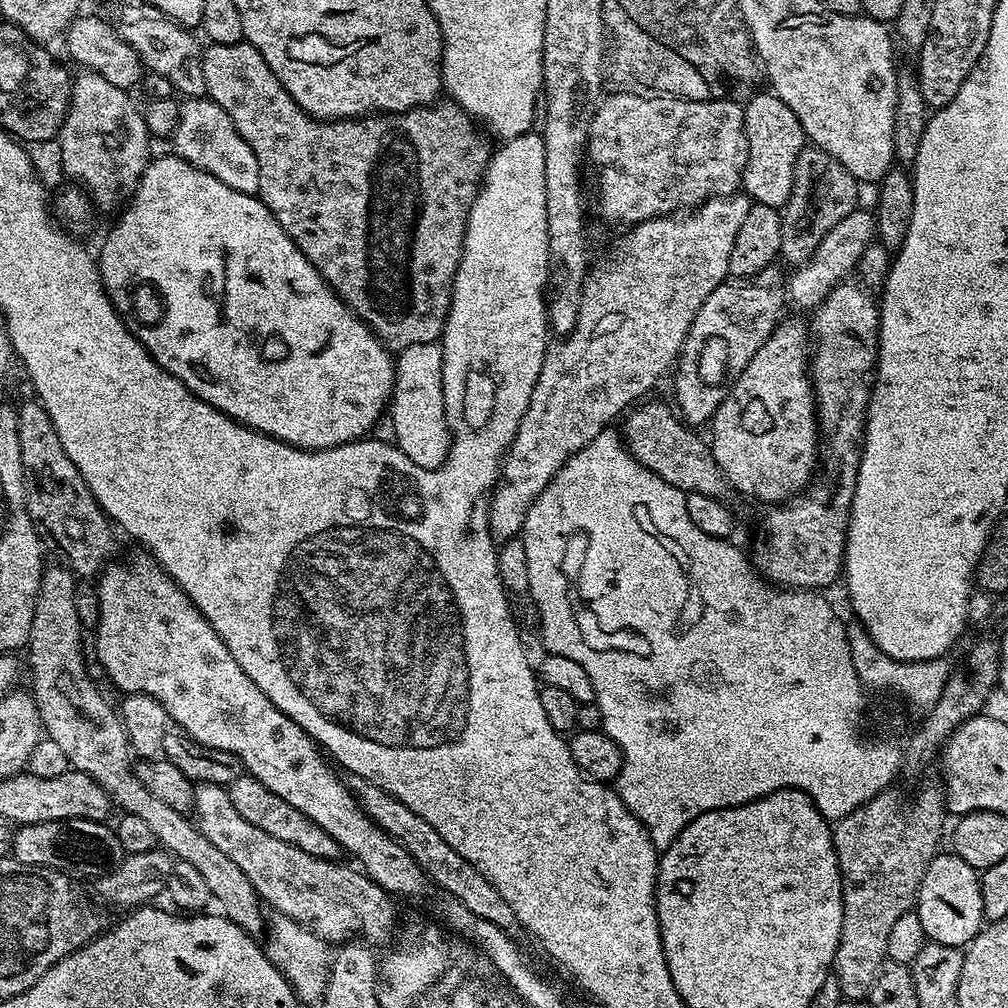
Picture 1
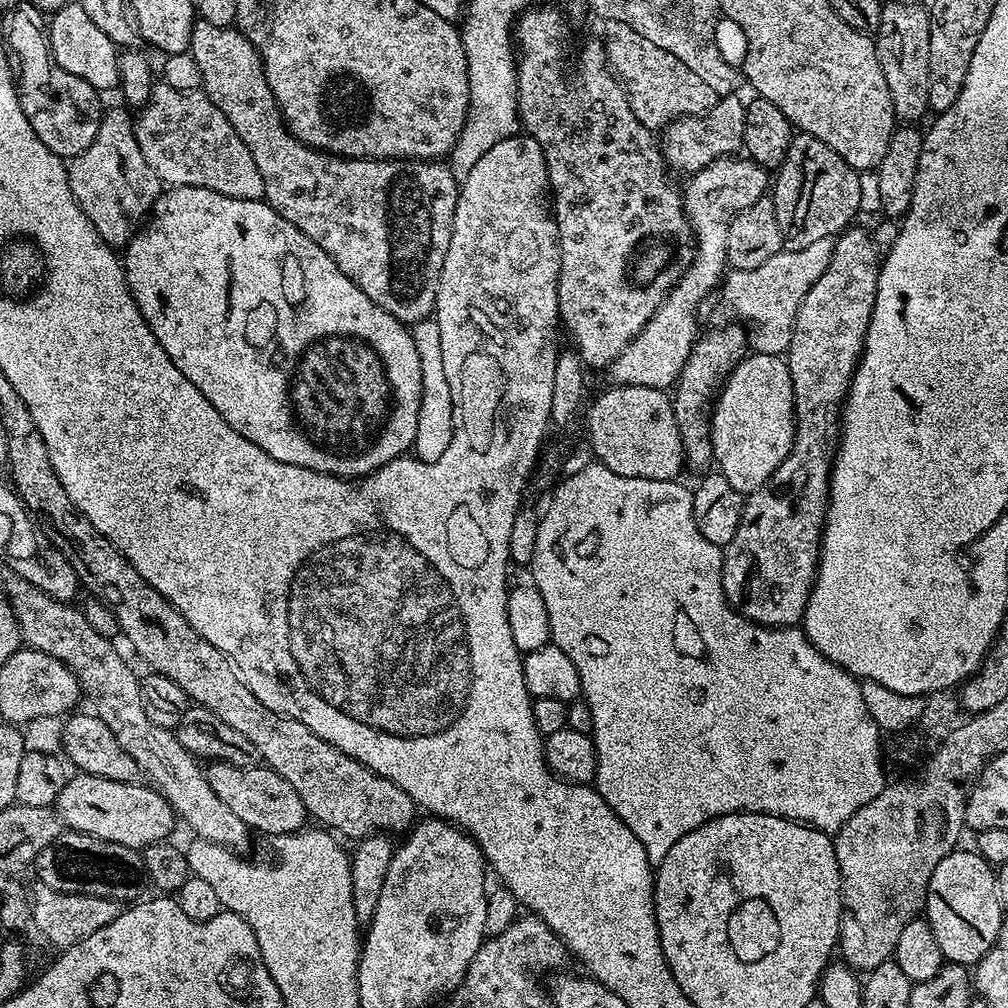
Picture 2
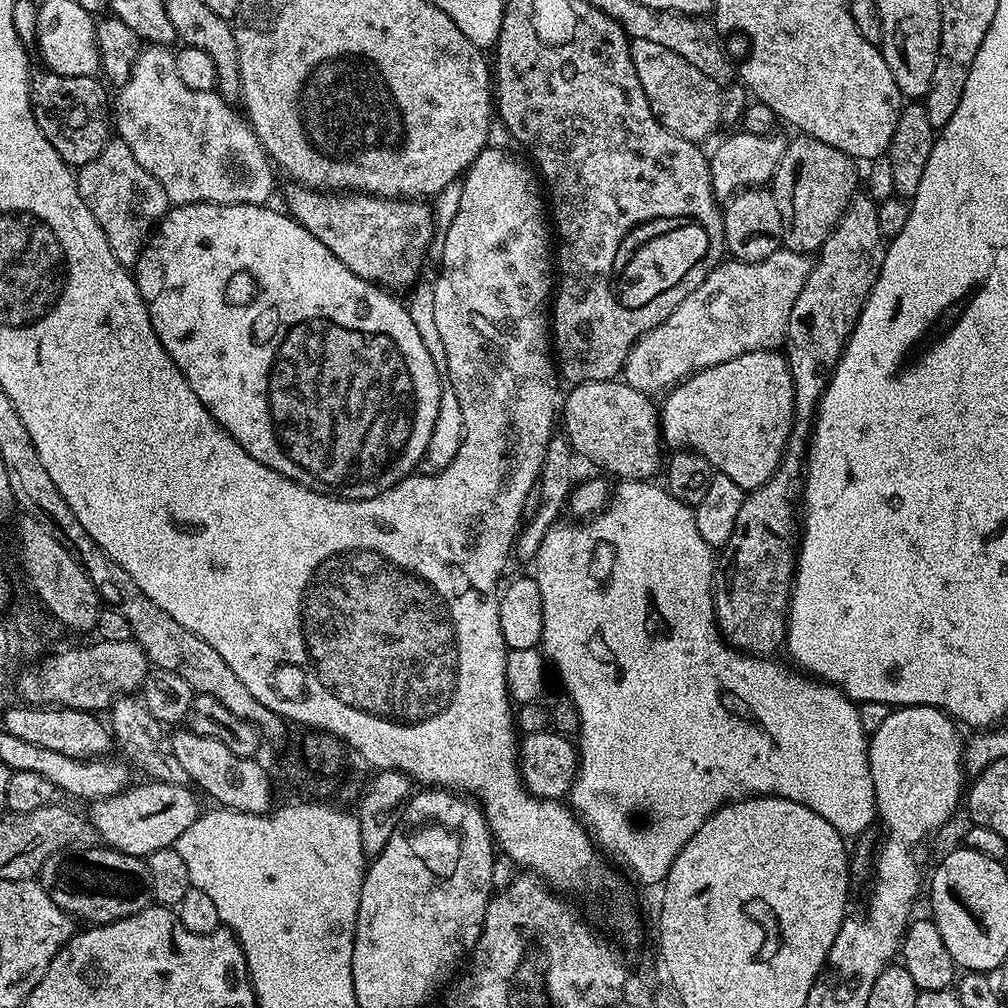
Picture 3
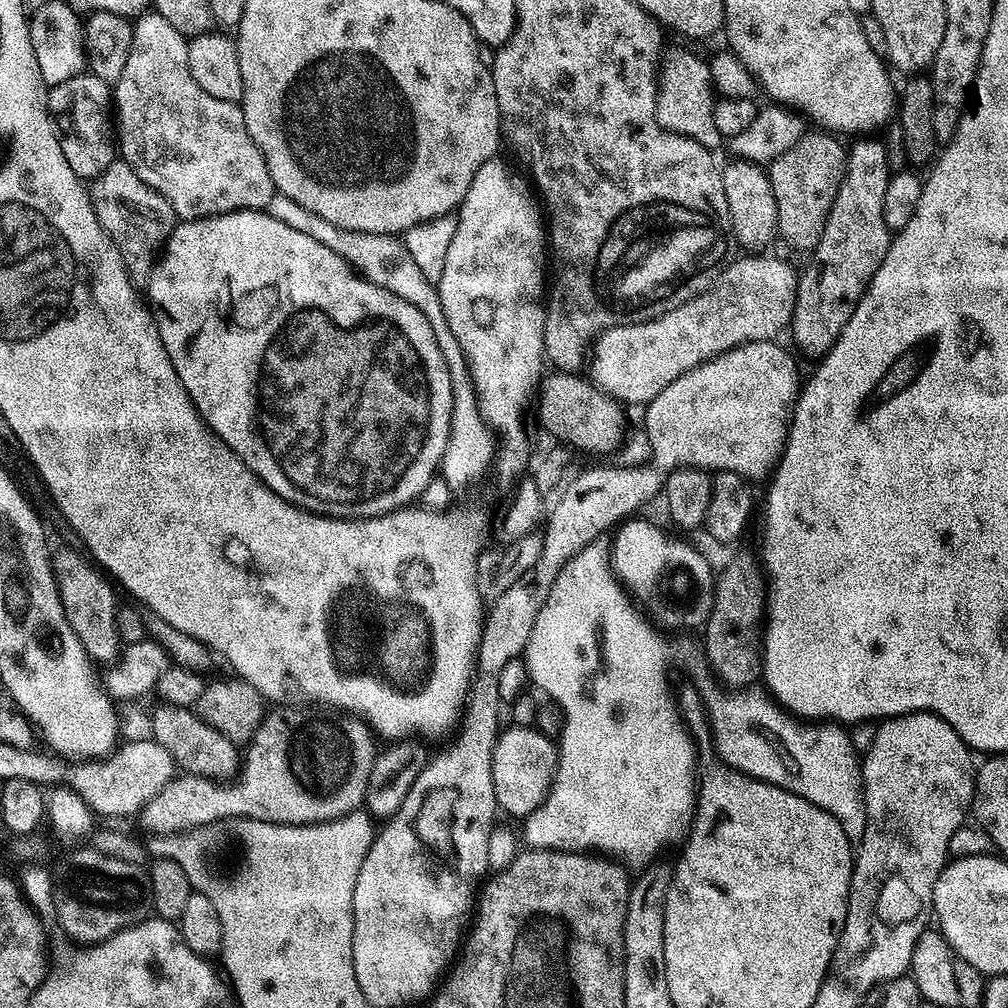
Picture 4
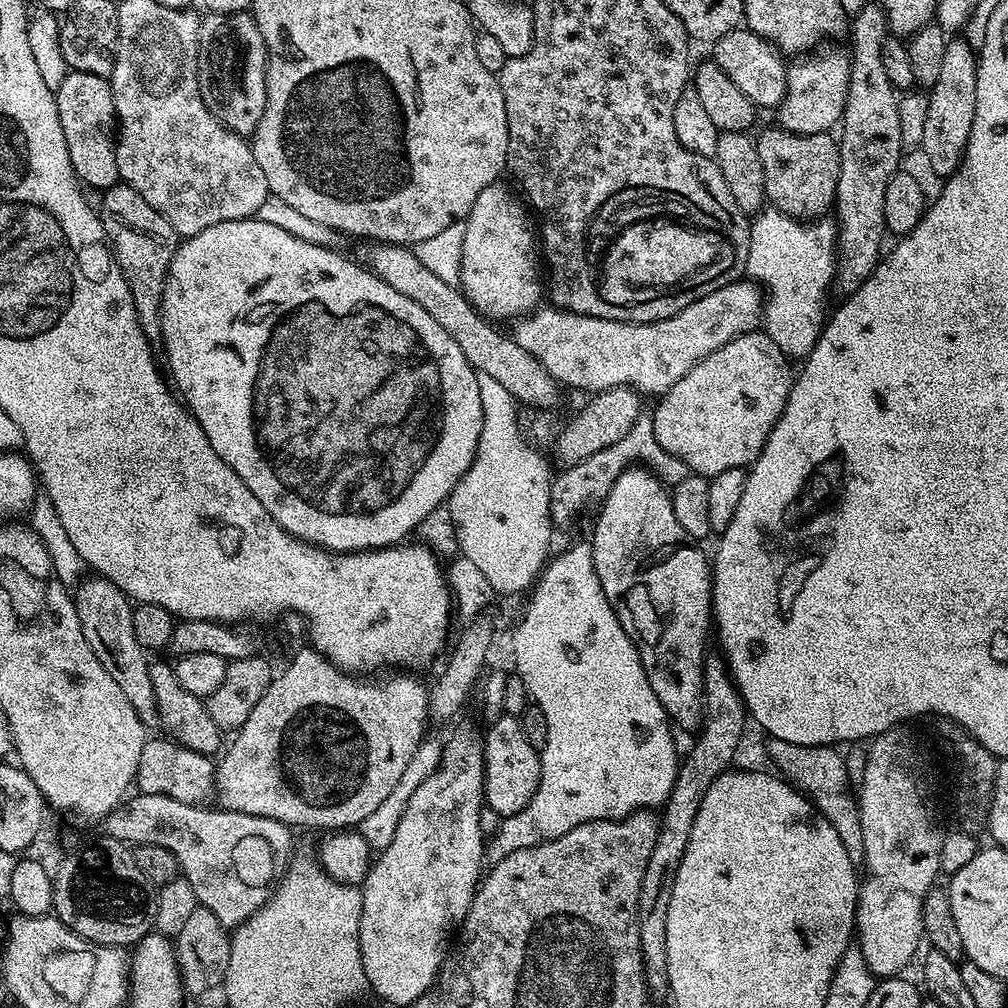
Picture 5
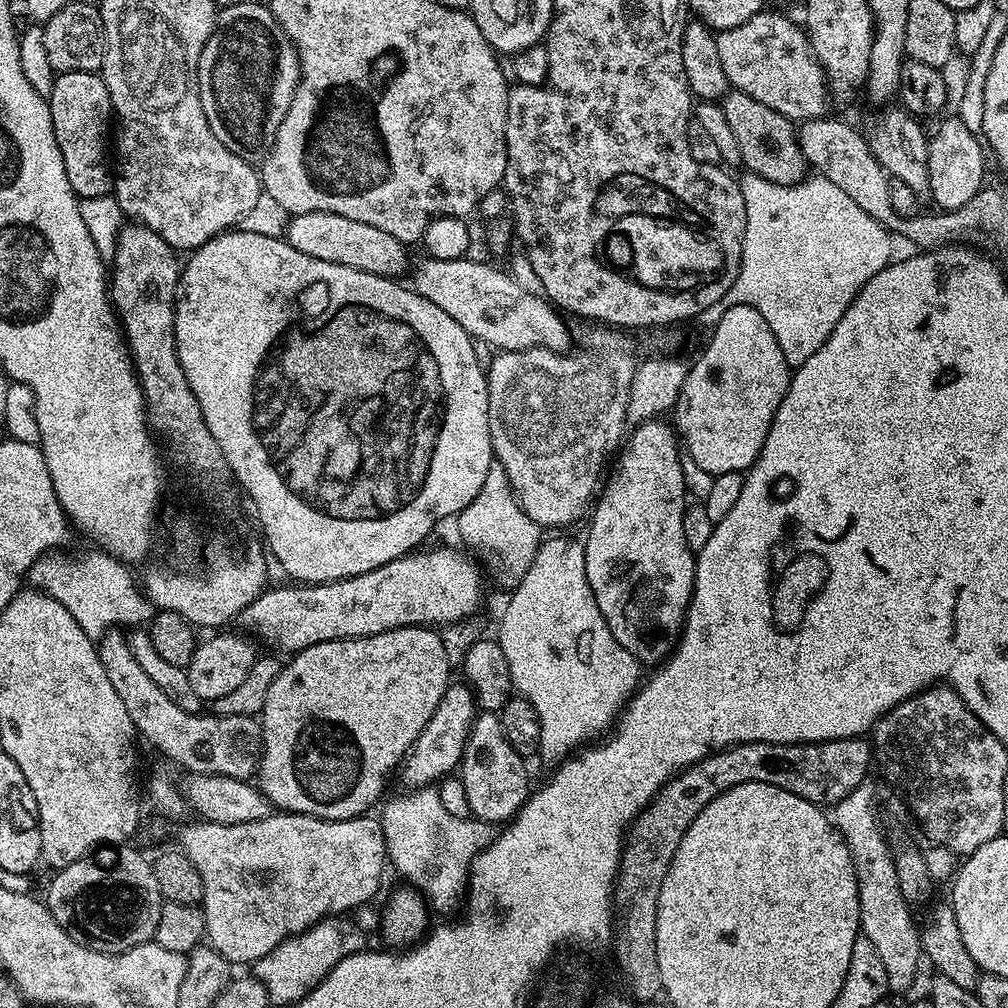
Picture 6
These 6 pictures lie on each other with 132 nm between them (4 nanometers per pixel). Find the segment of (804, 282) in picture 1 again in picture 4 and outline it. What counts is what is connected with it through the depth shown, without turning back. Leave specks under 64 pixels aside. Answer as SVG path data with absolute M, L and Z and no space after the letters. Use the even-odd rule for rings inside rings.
M744 254L733 260L732 265L717 278L716 283L702 293L690 298L682 306L670 310L653 320L641 324L620 324L616 328L607 328L594 340L596 353L591 353L591 379L601 392L617 402L625 405L642 403L654 399L670 382L674 382L682 374L694 370L705 360L729 352L740 344L749 344L755 340L772 340L780 331L787 329L792 322L796 305L796 286L798 274L791 266L776 256L768 254Z

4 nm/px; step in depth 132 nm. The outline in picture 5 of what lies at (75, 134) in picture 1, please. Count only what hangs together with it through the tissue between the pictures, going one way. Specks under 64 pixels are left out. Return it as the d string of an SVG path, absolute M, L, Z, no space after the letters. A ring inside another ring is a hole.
M123 182L113 188L103 189L102 219L116 262L124 271L130 286L130 298L134 298L134 310L140 319L140 329L148 335L149 340L159 341L164 280L168 277L170 262L178 247L174 226L170 226L170 222L166 222L166 218L162 218L162 214L158 214L154 206L142 198L142 194L138 194L138 190Z

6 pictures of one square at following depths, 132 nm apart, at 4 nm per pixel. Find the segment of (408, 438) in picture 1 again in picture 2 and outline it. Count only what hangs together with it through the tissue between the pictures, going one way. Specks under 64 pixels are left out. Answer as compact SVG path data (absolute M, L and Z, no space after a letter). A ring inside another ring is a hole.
M435 318L419 320L411 325L414 350L418 350L418 366L422 366L422 398L418 410L418 430L414 445L415 459L429 464L438 462L440 450L448 445L452 418L452 395L450 382L446 382L446 370L442 366L442 334L438 334Z

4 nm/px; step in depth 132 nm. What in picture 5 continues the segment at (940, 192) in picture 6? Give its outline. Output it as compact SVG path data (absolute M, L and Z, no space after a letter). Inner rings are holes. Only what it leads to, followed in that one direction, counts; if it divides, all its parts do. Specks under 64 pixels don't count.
M964 38L949 39L942 54L942 70L938 70L938 82L927 93L925 129L918 141L924 149L931 165L940 178L947 178L955 172L964 157L966 142L970 136L970 126L974 122L976 109L976 62L977 53Z

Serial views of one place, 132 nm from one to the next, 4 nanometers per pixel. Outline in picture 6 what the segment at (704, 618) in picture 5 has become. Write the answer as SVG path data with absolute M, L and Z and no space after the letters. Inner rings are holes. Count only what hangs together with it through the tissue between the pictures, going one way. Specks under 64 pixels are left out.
M657 418L631 429L632 437L630 432L622 451L615 457L616 469L608 485L606 480L591 509L588 537L582 540L586 582L590 582L590 590L594 590L594 602L598 602L598 610L602 610L606 626L610 626L610 634L644 666L659 665L672 655L684 628L696 577L696 557L686 542L686 534L682 534L686 507L682 452L673 425L664 422Z

